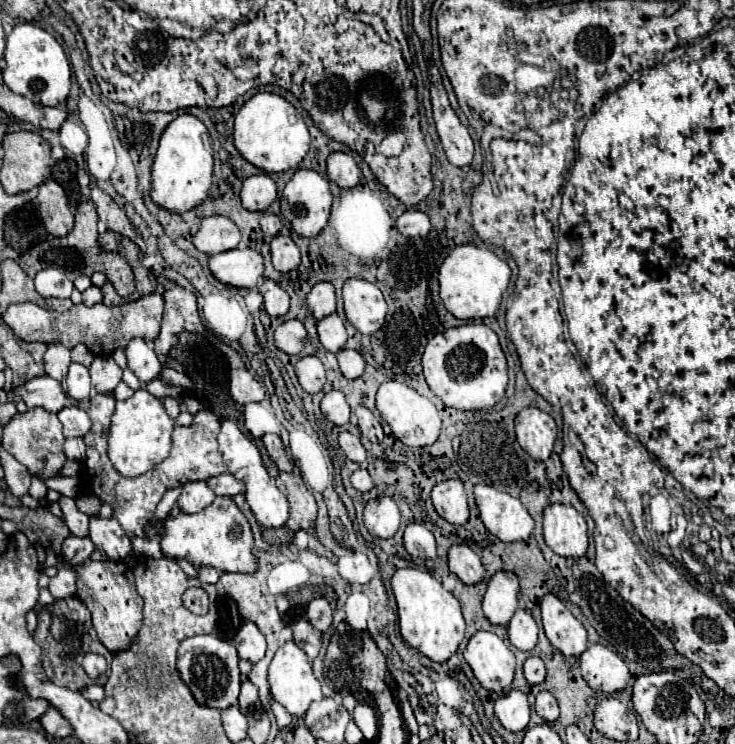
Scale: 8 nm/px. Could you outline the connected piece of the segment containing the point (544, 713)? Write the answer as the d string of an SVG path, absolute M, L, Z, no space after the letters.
M540 691L540 693L536 695L536 703L534 703L534 707L536 707L538 717L542 717L542 719L548 721L548 723L556 721L558 715L560 715L558 705L556 705L556 699L554 699L552 693L548 693L548 691Z

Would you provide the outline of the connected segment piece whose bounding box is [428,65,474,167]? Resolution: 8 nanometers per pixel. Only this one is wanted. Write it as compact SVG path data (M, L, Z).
M436 65L428 67L430 71L430 95L432 95L432 111L434 111L434 123L436 123L436 131L440 135L440 143L446 151L446 157L452 165L456 167L464 167L472 163L472 155L474 155L474 143L472 137L468 133L468 129L462 125L462 121L458 119L458 115L454 113L454 109L450 107L448 95L442 87L442 79L440 79L440 71Z

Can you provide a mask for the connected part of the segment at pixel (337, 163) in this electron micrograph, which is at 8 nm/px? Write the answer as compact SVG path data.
M332 153L328 157L328 177L344 189L356 187L360 181L360 169L356 161L346 153Z

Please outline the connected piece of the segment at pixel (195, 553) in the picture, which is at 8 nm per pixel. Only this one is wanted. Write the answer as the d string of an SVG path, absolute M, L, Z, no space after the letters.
M216 497L208 507L200 513L178 517L168 517L166 535L162 537L162 551L168 559L186 559L192 565L210 565L218 571L240 571L240 573L254 573L256 559L252 557L254 539L250 525L242 511L232 503L230 497Z

